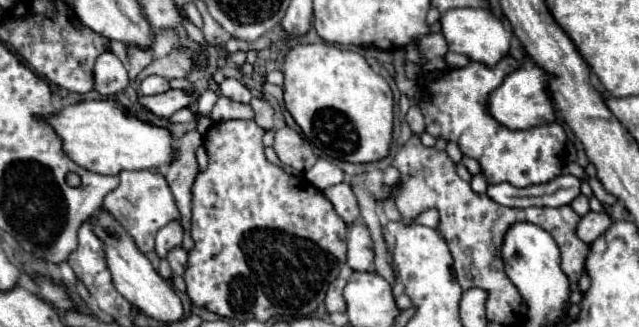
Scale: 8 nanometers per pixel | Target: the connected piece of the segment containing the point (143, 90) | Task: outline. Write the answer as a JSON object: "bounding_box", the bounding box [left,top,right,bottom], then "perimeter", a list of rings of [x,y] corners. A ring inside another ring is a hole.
{"bounding_box":[140,76,170,96],"perimeter":[[[148,76],[140,84],[140,94],[142,96],[154,96],[154,94],[162,94],[166,90],[170,90],[170,84],[162,76]]]}

